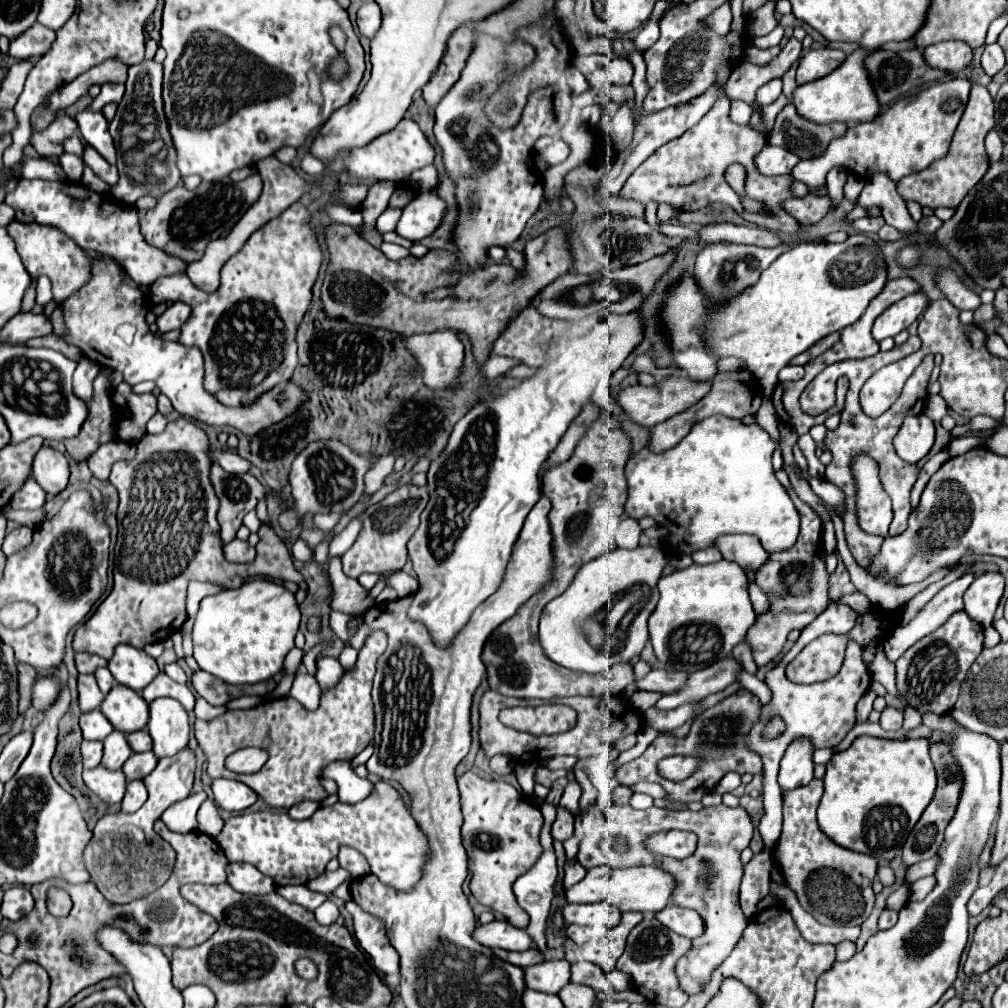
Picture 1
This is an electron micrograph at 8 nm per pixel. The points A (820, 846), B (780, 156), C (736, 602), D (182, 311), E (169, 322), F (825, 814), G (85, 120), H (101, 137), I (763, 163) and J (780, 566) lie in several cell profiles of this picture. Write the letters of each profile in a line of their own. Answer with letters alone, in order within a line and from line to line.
A
B I
C
D E
F
G H
J

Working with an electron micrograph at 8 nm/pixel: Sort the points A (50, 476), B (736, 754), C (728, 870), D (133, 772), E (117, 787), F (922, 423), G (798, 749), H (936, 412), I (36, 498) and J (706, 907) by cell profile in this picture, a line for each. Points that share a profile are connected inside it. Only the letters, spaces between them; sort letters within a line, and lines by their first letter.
A
B
C J
D
E
F
G
H
I

